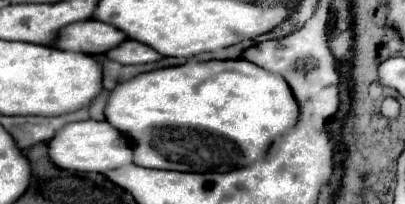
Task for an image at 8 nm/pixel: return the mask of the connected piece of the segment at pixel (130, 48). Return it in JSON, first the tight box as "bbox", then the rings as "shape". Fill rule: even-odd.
{"bbox":[108,40,164,64],"shape":[[[126,40],[124,44],[120,44],[120,48],[114,48],[112,52],[108,52],[108,58],[120,64],[148,64],[148,62],[158,62],[164,56],[160,56],[154,48],[148,48],[142,42]]]}

